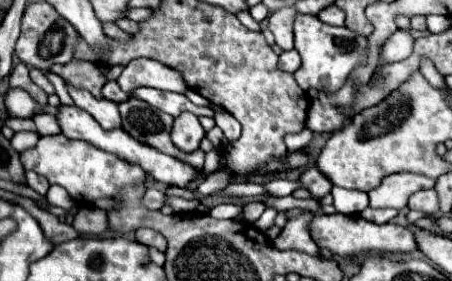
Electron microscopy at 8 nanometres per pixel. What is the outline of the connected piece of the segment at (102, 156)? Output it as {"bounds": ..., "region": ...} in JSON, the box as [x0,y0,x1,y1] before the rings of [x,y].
{"bounds":[20,134,148,204],"region":[[[64,134],[40,136],[34,148],[20,154],[20,160],[26,170],[34,170],[50,184],[62,186],[78,204],[92,204],[100,198],[116,198],[126,186],[142,186],[148,178],[142,166],[120,160],[110,152],[102,152],[84,140],[70,140]]]}

